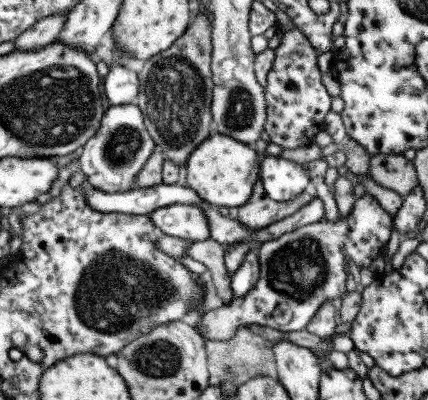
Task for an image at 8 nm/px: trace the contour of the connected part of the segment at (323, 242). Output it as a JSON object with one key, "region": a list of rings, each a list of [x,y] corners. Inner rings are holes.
{"region":[[[364,193],[354,200],[350,213],[346,217],[338,217],[336,222],[328,222],[325,218],[316,223],[309,223],[298,227],[294,231],[279,235],[276,239],[262,242],[256,249],[259,265],[258,279],[253,288],[242,297],[232,298],[227,304],[212,311],[206,311],[196,322],[195,329],[208,341],[220,341],[234,337],[237,328],[246,325],[260,324],[272,327],[278,331],[300,331],[318,311],[323,301],[336,303],[346,290],[346,258],[351,259],[358,267],[368,268],[370,261],[376,255],[383,255],[384,247],[390,237],[390,229],[393,218],[388,215],[379,205],[377,199],[368,193]]]}

